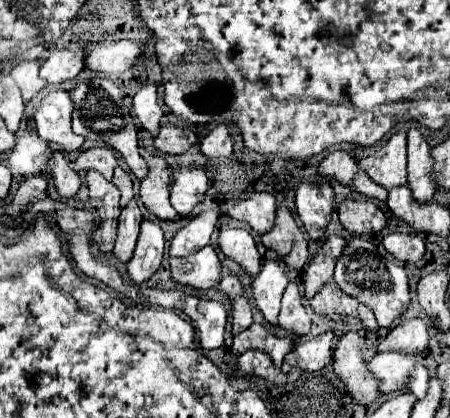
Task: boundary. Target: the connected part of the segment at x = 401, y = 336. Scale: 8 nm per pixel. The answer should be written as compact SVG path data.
M407 319L401 325L397 325L379 345L379 351L391 351L401 349L407 353L423 353L429 343L429 329L425 319Z

